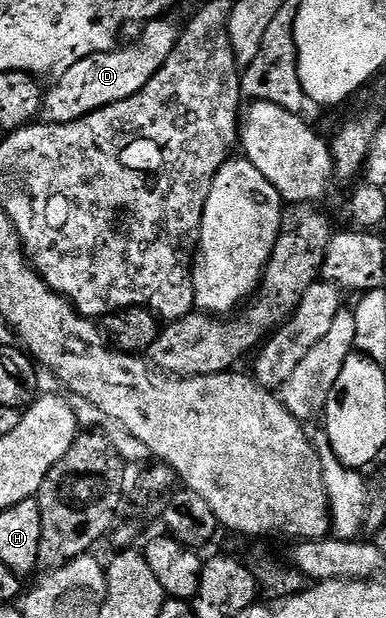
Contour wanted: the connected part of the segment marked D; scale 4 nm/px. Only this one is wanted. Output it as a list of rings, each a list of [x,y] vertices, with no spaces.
[[[155,18],[141,25],[142,33],[138,36],[135,44],[130,44],[127,48],[119,47],[117,50],[108,52],[97,52],[72,66],[61,69],[58,84],[45,89],[42,97],[42,109],[40,111],[40,120],[44,124],[67,124],[76,122],[96,110],[100,110],[109,104],[124,102],[124,98],[132,98],[140,90],[144,90],[146,83],[158,73],[158,67],[166,61],[166,55],[173,48],[174,43],[178,41],[180,31],[179,25],[174,25],[168,18]]]

